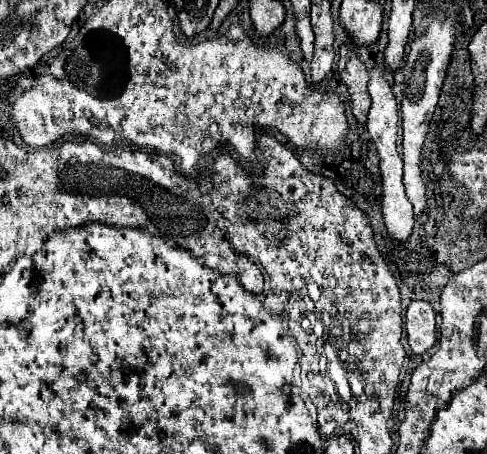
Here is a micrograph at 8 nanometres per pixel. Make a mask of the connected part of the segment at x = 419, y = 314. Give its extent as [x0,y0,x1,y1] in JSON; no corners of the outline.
[405,301,437,355]

